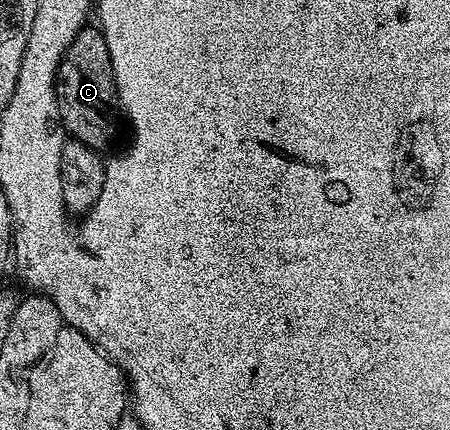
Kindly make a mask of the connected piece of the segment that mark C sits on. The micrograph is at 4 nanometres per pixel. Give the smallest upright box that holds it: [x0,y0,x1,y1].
[53,25,121,152]

